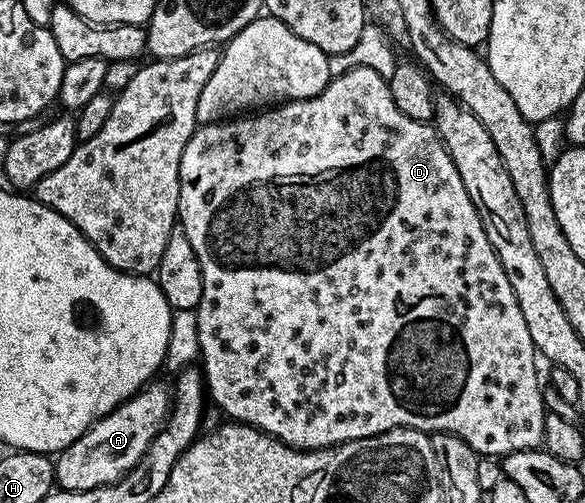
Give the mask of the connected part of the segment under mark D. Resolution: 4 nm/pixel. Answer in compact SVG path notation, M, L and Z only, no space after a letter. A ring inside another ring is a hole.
M366 68L348 69L347 72L333 77L320 94L307 100L292 100L289 104L279 104L272 108L255 111L253 114L243 114L237 118L223 120L217 124L199 124L192 138L188 138L188 146L184 146L184 154L180 154L180 198L178 199L178 220L184 234L188 234L188 242L192 242L192 250L196 250L196 258L200 258L200 270L204 274L204 294L200 294L197 306L200 366L204 371L204 382L208 387L211 401L218 403L222 412L227 412L231 421L239 424L251 424L277 440L283 440L288 446L309 450L312 448L330 448L334 444L343 444L349 440L359 440L387 432L393 428L414 428L417 432L433 434L450 432L458 436L479 457L493 456L501 458L513 452L528 452L537 449L544 434L544 418L546 403L542 400L543 385L538 384L538 364L536 349L532 342L532 334L528 334L528 325L524 322L524 314L520 310L520 302L516 302L516 294L512 294L512 285L508 282L508 274L504 274L504 266L500 266L500 258L488 242L488 234L484 230L484 222L461 181L460 174L449 156L449 150L438 137L438 129L433 123L424 120L413 120L394 102L390 82Z

